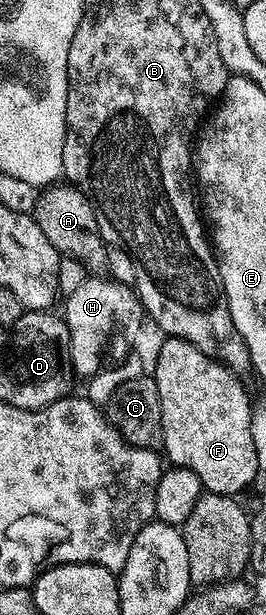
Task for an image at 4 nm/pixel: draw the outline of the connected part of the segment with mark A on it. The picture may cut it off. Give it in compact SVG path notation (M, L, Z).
M53 184L36 199L34 217L38 228L46 232L46 240L54 244L54 248L63 257L78 260L85 271L104 272L108 269L109 247L100 234L96 213L92 203L80 190L71 184Z

